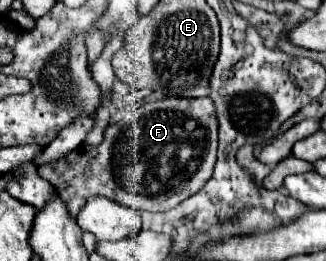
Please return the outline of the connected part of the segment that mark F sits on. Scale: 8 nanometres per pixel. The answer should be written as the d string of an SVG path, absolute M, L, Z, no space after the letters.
M167 97L155 103L145 103L139 109L139 121L135 121L133 125L119 123L119 127L107 127L103 143L99 147L77 147L73 153L69 153L55 165L41 167L39 175L47 179L59 191L59 195L63 195L63 203L67 203L67 211L71 211L73 219L83 209L83 203L87 203L87 199L95 195L103 195L139 213L169 211L187 197L195 195L209 181L217 159L217 131L219 121L215 115L215 103L209 97Z

